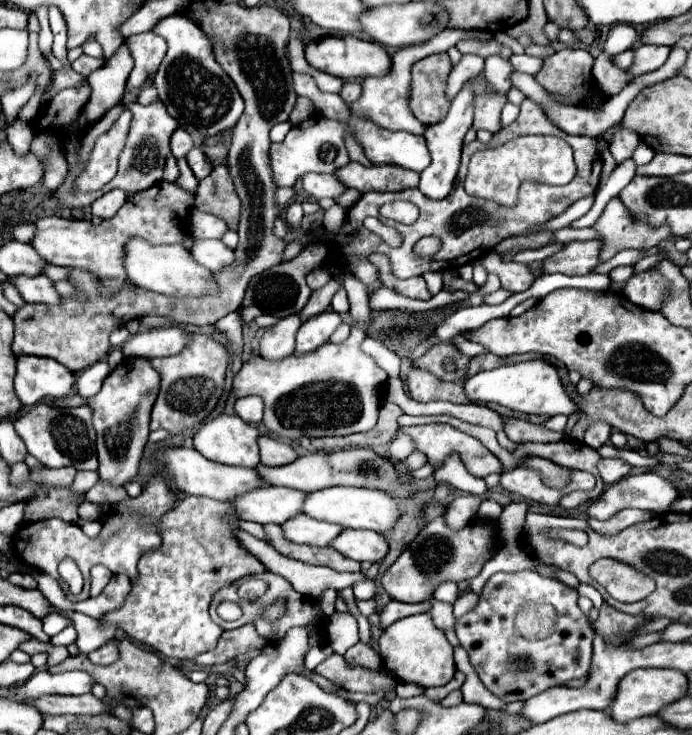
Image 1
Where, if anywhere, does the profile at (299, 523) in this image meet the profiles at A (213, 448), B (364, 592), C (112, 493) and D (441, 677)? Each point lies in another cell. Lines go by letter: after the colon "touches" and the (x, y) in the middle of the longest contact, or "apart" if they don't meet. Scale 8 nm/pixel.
A: apart
B: apart
C: apart
D: apart

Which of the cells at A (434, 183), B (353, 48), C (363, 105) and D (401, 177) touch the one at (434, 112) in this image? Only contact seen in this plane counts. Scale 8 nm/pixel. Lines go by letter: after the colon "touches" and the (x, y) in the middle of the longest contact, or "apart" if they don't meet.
A: touches (441, 119)
B: apart
C: touches (411, 83)
D: apart

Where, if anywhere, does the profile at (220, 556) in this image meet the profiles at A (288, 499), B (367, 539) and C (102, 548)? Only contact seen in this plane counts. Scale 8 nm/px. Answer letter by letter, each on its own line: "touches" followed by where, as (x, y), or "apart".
A: touches (235, 510)
B: apart
C: touches (141, 555)

